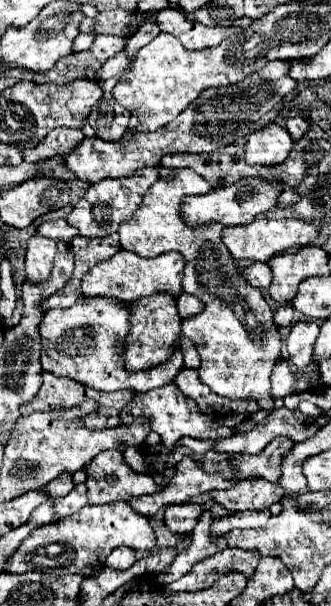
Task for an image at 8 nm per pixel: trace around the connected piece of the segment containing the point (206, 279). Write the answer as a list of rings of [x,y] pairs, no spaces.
[[[184,167],[184,169],[176,169],[172,177],[160,177],[144,195],[140,207],[136,209],[136,213],[124,221],[124,225],[120,225],[118,233],[120,233],[120,245],[126,251],[132,251],[140,257],[158,257],[162,253],[168,251],[178,251],[182,253],[182,257],[186,259],[184,265],[184,279],[182,279],[182,291],[188,295],[198,297],[204,303],[204,309],[198,315],[186,317],[182,319],[182,337],[190,339],[192,345],[196,349],[192,349],[190,341],[182,339],[182,351],[184,351],[184,365],[186,367],[200,367],[200,381],[204,385],[208,385],[214,393],[222,395],[222,397],[256,397],[260,401],[262,409],[272,409],[274,401],[272,397],[268,397],[270,393],[270,371],[272,371],[272,361],[276,357],[282,355],[282,345],[280,345],[280,331],[276,329],[274,321],[272,321],[272,309],[268,307],[268,303],[264,301],[260,289],[252,287],[240,273],[240,267],[234,263],[234,259],[230,257],[228,249],[224,249],[224,243],[220,241],[220,231],[224,229],[220,223],[208,223],[208,225],[198,225],[198,227],[190,227],[180,209],[182,209],[182,199],[186,195],[204,195],[208,191],[212,191],[214,187],[204,181],[204,177],[200,177],[198,173],[194,173],[192,169]]]

